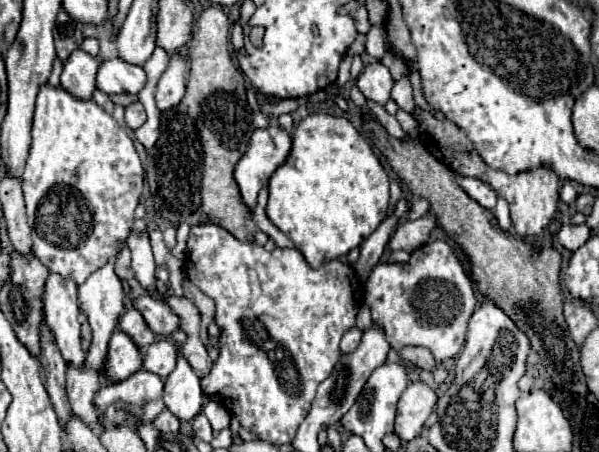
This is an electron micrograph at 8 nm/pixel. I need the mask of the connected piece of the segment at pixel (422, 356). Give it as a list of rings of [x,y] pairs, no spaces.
[[[408,345],[408,347],[402,347],[398,351],[398,355],[400,355],[400,359],[404,359],[410,365],[424,367],[426,371],[434,373],[436,383],[444,383],[448,379],[448,371],[440,363],[436,363],[432,353],[428,349],[424,349],[424,347],[412,347],[412,345]]]

